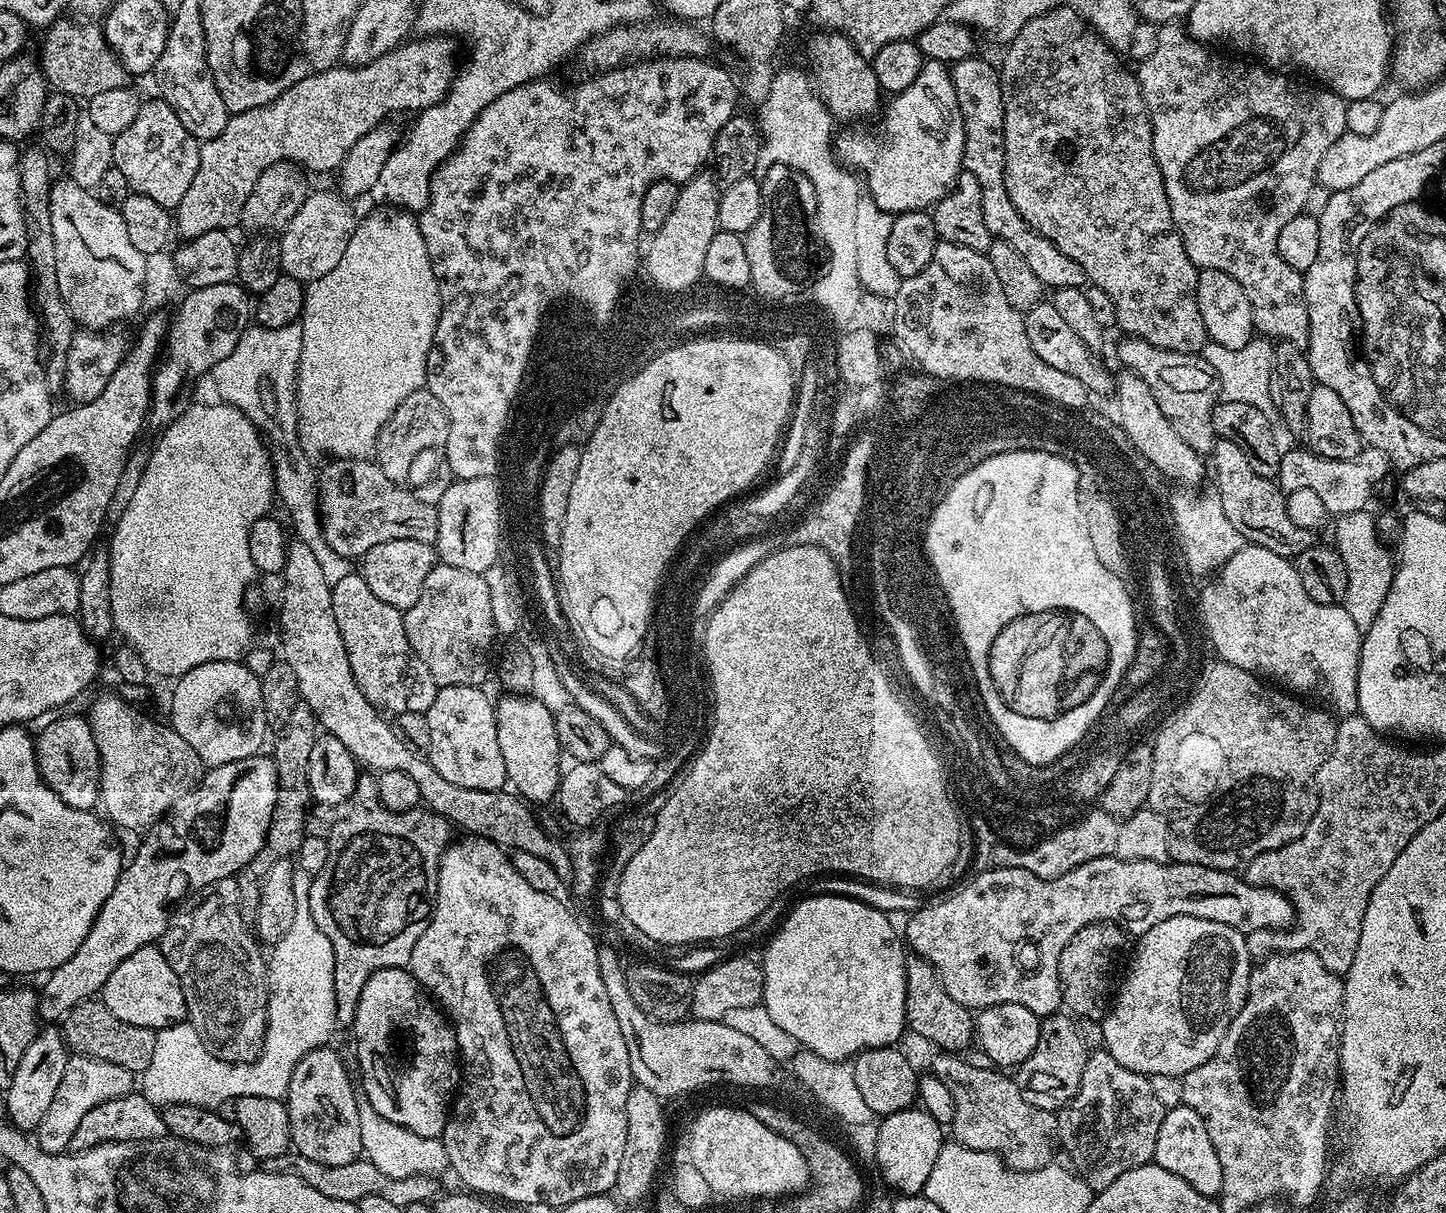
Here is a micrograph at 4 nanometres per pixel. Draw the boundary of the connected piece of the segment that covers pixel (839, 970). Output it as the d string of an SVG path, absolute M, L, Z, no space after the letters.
M815 894L809 900L804 900L784 920L784 925L772 936L772 941L764 948L764 994L762 1005L782 1030L786 1030L791 1038L794 1038L801 1049L808 1049L824 1059L847 1061L855 1058L868 1048L887 1048L897 1043L903 1032L906 1032L906 948L896 937L896 928L888 921L887 911L875 908L872 904L866 904L863 900L854 900L850 896L838 896L835 894Z

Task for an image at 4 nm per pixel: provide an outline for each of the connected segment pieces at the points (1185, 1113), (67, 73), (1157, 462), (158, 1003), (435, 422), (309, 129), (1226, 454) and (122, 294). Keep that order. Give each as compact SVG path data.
M1183 1106L1169 1108L1162 1118L1162 1126L1158 1126L1158 1142L1154 1142L1154 1163L1162 1166L1162 1170L1170 1170L1170 1174L1178 1174L1198 1194L1219 1197L1222 1190L1222 1162L1218 1162L1218 1150L1214 1150L1214 1142L1210 1142L1210 1134L1206 1134L1206 1126L1202 1118L1192 1108Z
M76 22L80 24L57 23L47 29L48 37L44 40L44 58L42 67L47 83L57 92L66 92L77 98L90 97L94 94L102 94L102 90L111 88L122 88L129 83L130 73L124 68L123 62L112 51L111 45L107 43L104 29L96 22Z
M1124 370L1114 384L1114 397L1118 423L1127 434L1130 442L1151 462L1165 480L1174 482L1191 482L1200 478L1201 469L1206 460L1196 452L1170 426L1168 419L1158 410L1158 402L1154 402L1154 394L1150 394L1150 386L1138 378L1138 374Z
M159 947L137 948L106 982L102 993L104 1005L124 1022L134 1022L134 1026L147 1028L171 1028L173 1024L185 1023L188 1016L186 998L182 994L179 978L174 974L170 962Z
M421 390L410 394L410 398L406 398L402 406L398 406L398 410L384 423L384 429L376 439L378 463L382 474L386 474L386 478L396 484L404 484L416 464L416 459L427 448L443 449L447 435L450 434L450 426L447 410L442 406L442 402L438 402L438 398L434 398L432 392Z
M447 36L420 39L424 40L409 39L369 64L333 66L310 78L302 78L302 82L290 86L277 100L271 100L266 106L229 115L226 130L222 130L218 138L201 143L198 174L194 174L190 190L186 190L186 198L182 198L182 202L174 209L175 231L179 235L181 232L185 241L192 241L207 231L232 230L232 227L236 228L241 223L243 206L267 167L280 161L292 161L309 173L339 169L354 142L385 123L391 112L419 114L443 100L454 79L452 63L456 60L457 41Z
M1217 439L1213 443L1210 468L1220 493L1222 510L1226 510L1226 518L1230 518L1234 530L1242 534L1245 542L1289 558L1302 554L1302 550L1306 550L1314 542L1313 533L1290 522L1290 514L1286 514L1285 493L1278 487L1277 481L1262 478L1262 474L1254 474L1250 462L1246 462L1242 450L1238 450L1234 442Z
M63 179L53 183L50 194L50 226L54 234L58 290L77 325L88 330L108 330L123 316L132 316L144 308L147 256L130 243L126 222L122 222L117 209L103 204L89 189L78 186L72 179Z

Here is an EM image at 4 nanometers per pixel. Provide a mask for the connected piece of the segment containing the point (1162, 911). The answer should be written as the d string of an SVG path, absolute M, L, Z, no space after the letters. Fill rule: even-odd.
M1111 855L1094 858L1053 880L1043 880L1030 874L1030 870L1021 868L989 867L985 871L981 876L973 875L961 892L937 904L925 903L907 917L907 947L936 971L946 994L969 1010L989 1008L995 1004L1017 1004L1026 1006L1041 1018L1059 1013L1062 997L1058 962L1062 958L1062 950L1066 950L1066 942L1070 942L1078 930L1091 924L1118 924L1139 938L1146 930L1158 926L1158 922L1179 916L1222 922L1245 934L1260 932L1263 928L1287 929L1294 920L1292 901L1284 893L1273 888L1259 888L1239 875L1197 864L1159 864L1122 860Z

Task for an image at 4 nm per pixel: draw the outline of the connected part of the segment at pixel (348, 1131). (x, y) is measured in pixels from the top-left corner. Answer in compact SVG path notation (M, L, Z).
M325 1046L306 1053L296 1064L290 1078L286 1103L295 1151L306 1158L314 1158L314 1162L322 1162L326 1166L346 1166L346 1162L354 1162L362 1156L356 1105L358 1094L352 1090L348 1072L350 1070L344 1062L343 1055L339 1051L336 1053L332 1046Z

